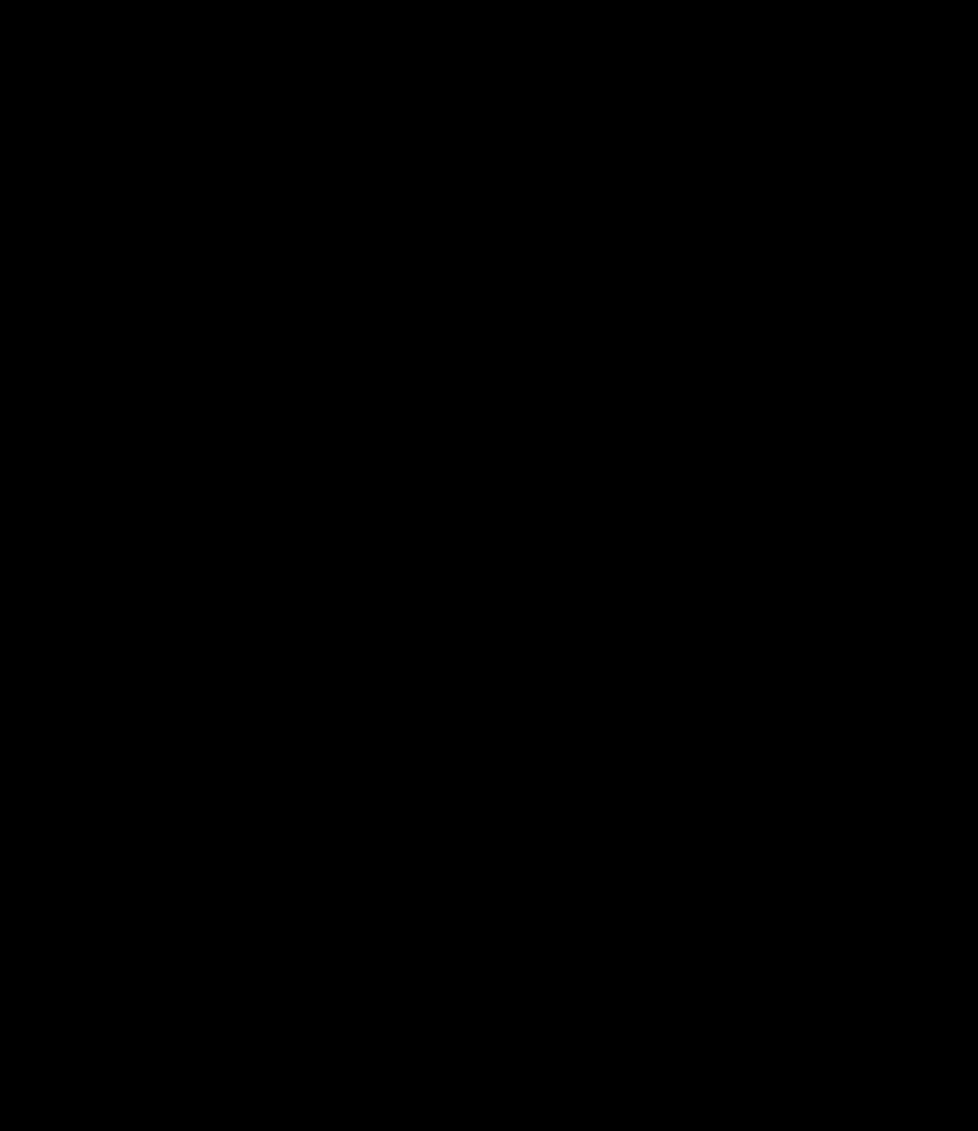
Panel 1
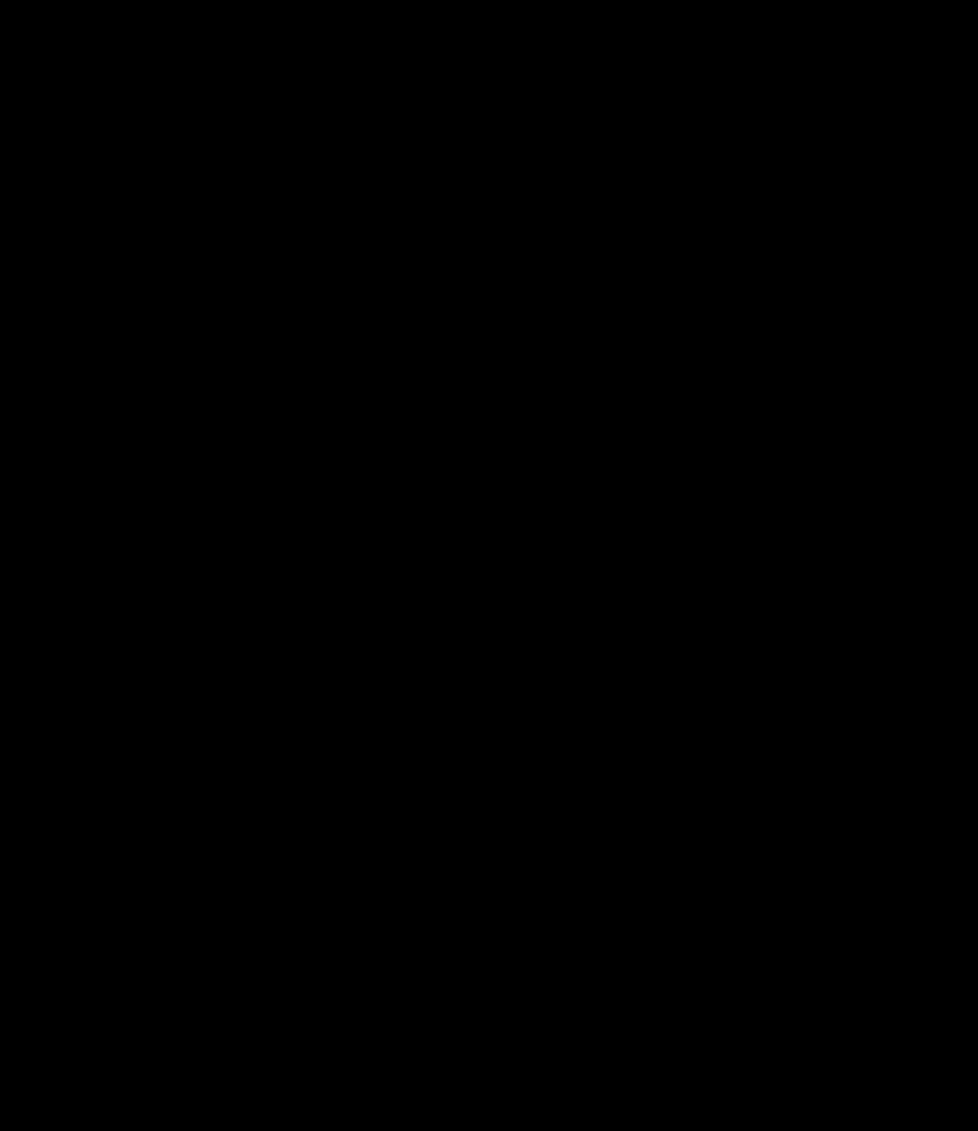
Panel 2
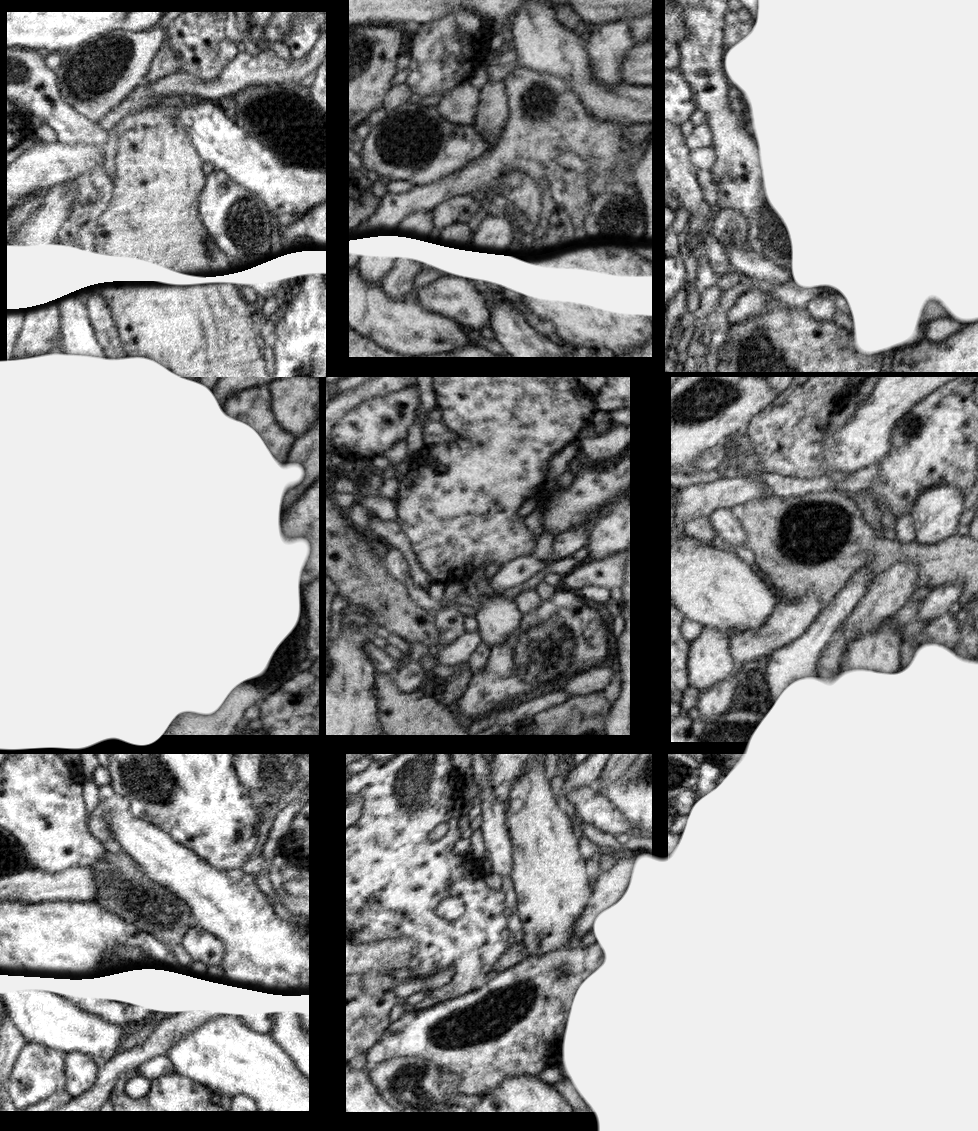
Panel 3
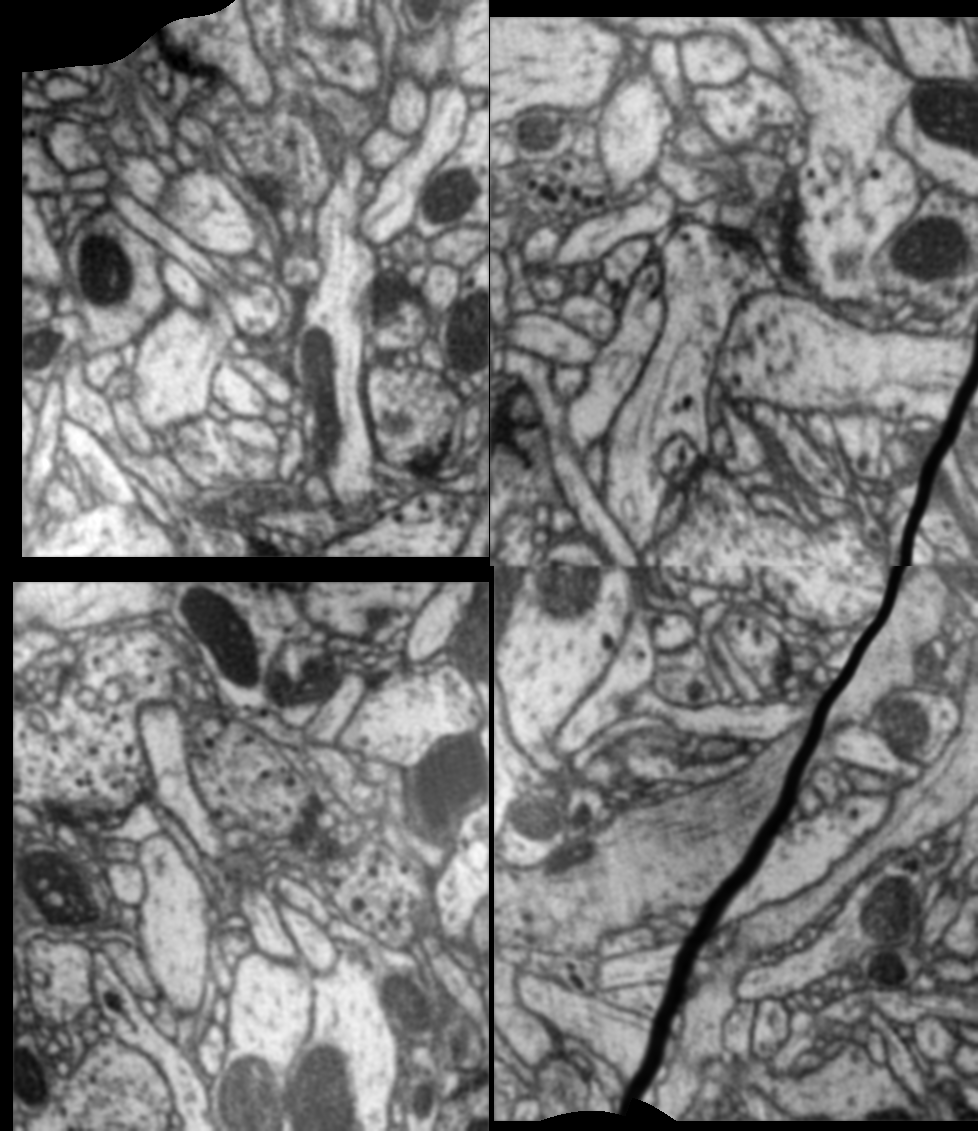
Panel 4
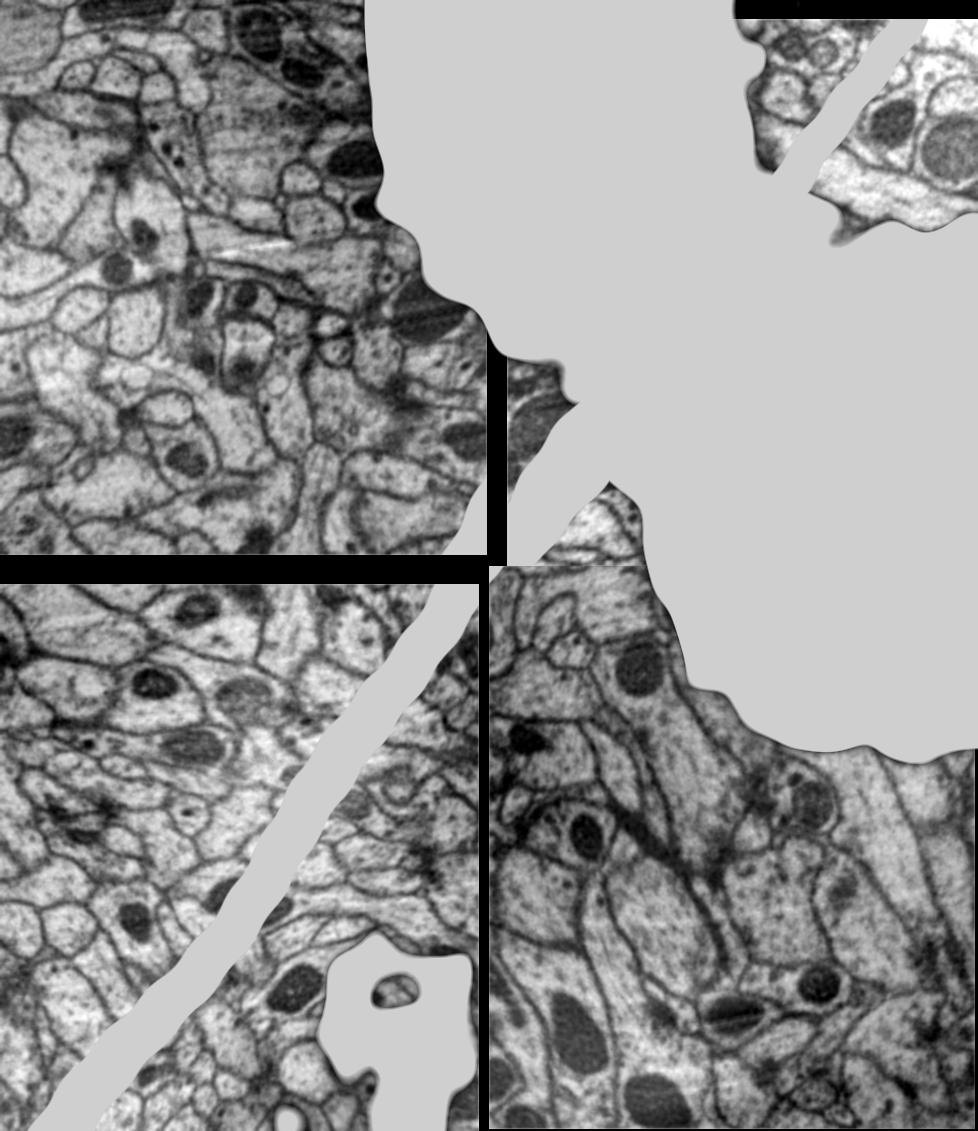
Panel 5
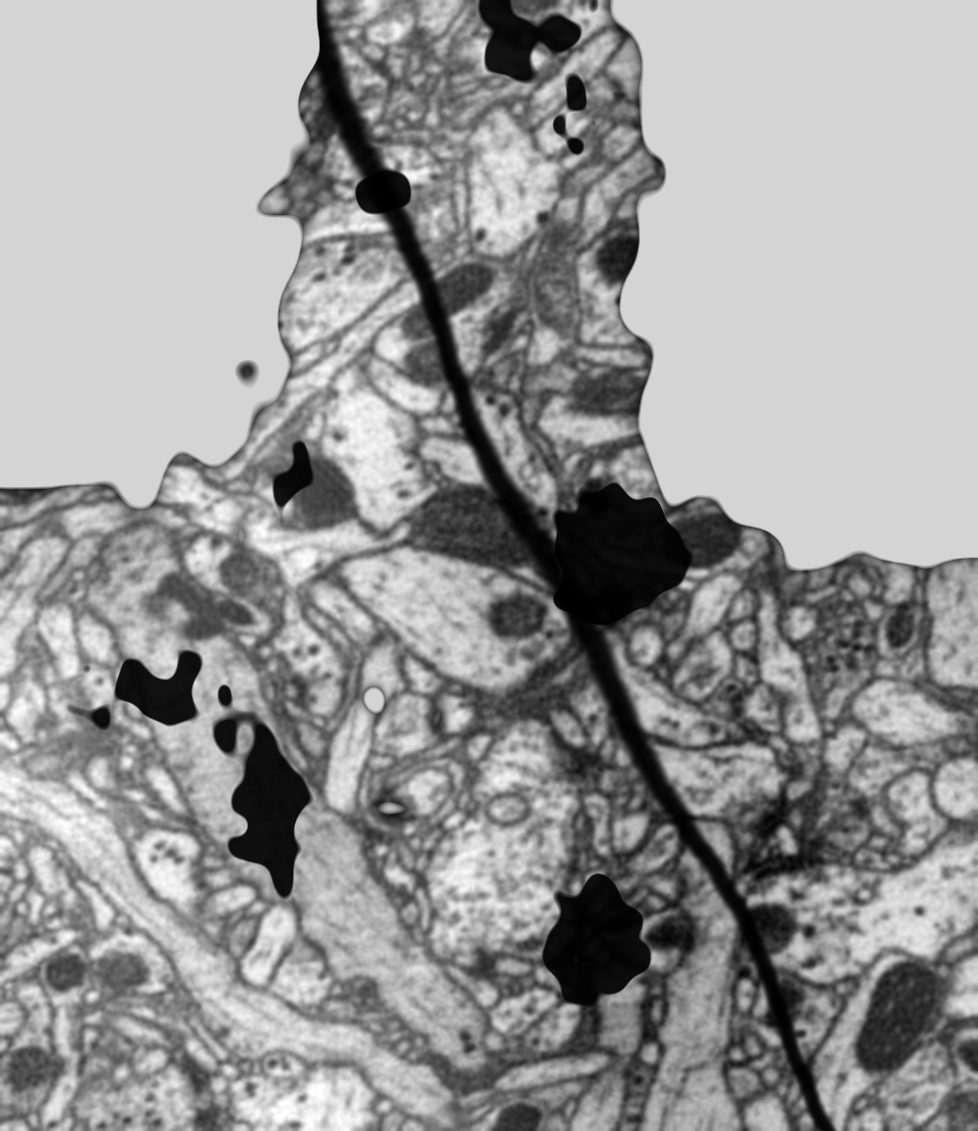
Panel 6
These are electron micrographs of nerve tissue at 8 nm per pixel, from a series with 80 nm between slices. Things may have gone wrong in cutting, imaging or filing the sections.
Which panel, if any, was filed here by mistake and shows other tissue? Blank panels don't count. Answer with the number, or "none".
5

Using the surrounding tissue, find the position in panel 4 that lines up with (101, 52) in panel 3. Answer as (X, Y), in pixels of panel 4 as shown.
(394, 1004)

